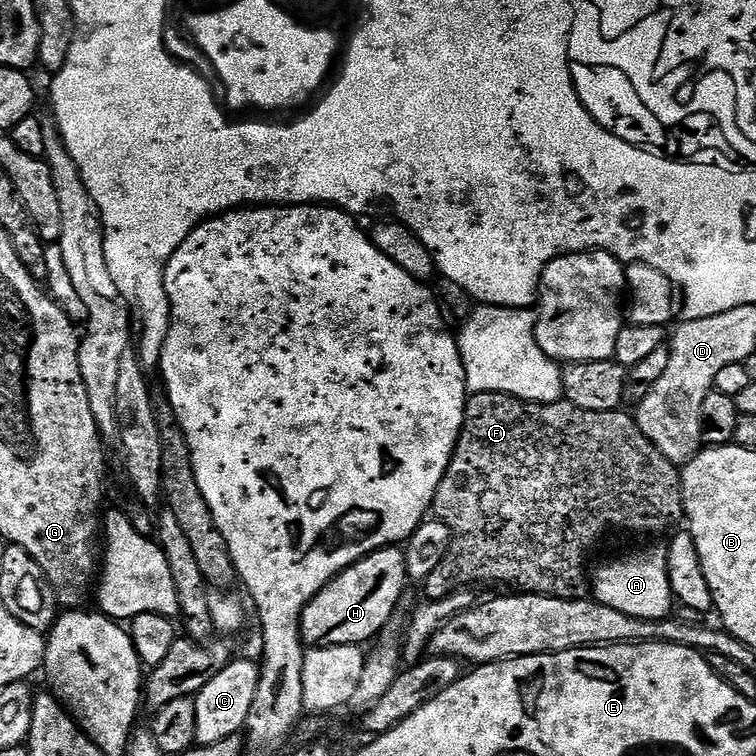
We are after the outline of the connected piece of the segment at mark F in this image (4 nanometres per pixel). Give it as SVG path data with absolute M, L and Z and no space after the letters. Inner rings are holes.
M482 392L471 393L464 406L464 425L460 436L456 440L456 448L448 463L446 474L442 482L438 482L436 497L432 500L431 511L438 519L452 531L452 541L448 547L446 558L422 582L424 596L429 600L441 600L451 592L467 589L468 584L509 584L509 589L519 590L533 596L553 596L563 600L582 600L590 592L590 568L588 572L588 551L607 534L608 528L621 528L624 532L633 532L636 536L648 536L651 532L664 532L671 524L685 519L684 515L684 482L682 472L675 464L671 464L642 434L636 425L635 415L624 413L624 410L615 412L595 412L582 410L582 406L574 406L568 400L561 399L553 404L536 404L506 393Z

